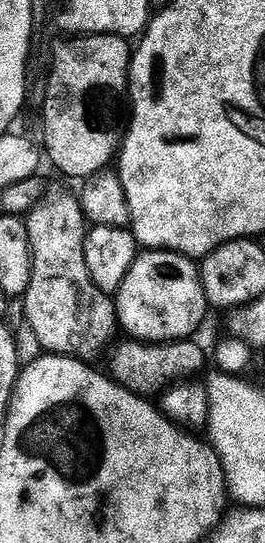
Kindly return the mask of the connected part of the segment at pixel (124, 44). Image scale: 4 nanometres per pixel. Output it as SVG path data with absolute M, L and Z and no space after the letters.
M86 34L83 36L72 36L67 40L69 42L60 42L52 50L52 71L48 74L48 87L44 90L44 146L46 158L53 162L62 173L68 178L80 178L87 180L94 174L98 174L109 169L108 161L113 161L118 150L118 143L122 138L122 130L116 127L116 113L120 110L120 97L125 97L128 88L128 68L132 65L133 47L127 37L120 37L112 34Z

